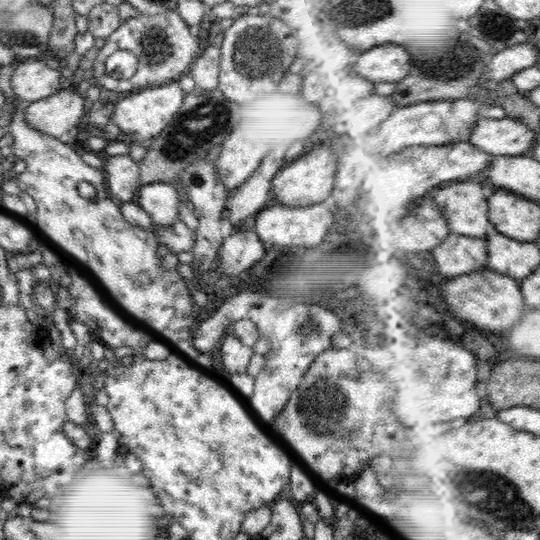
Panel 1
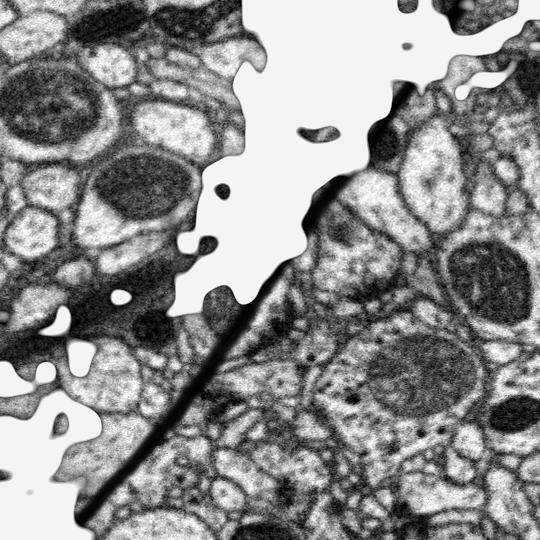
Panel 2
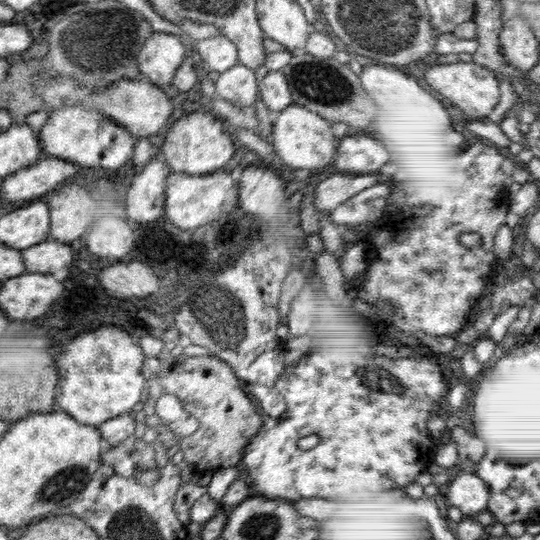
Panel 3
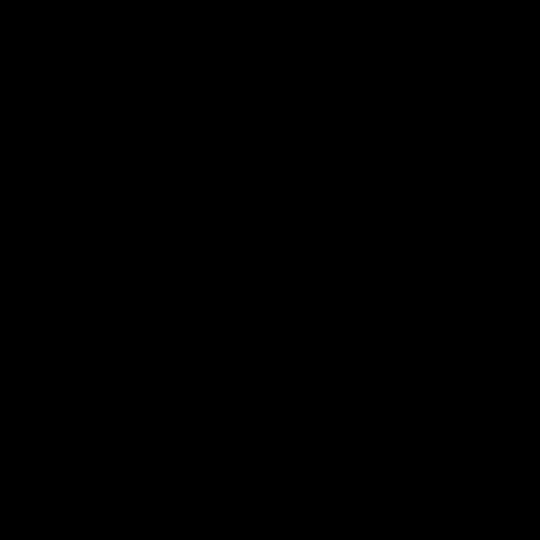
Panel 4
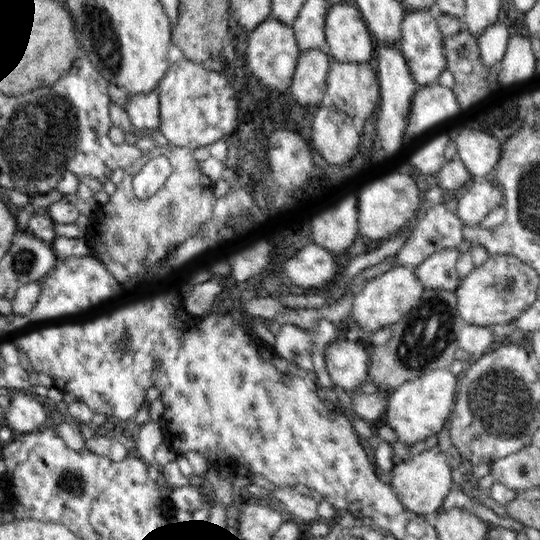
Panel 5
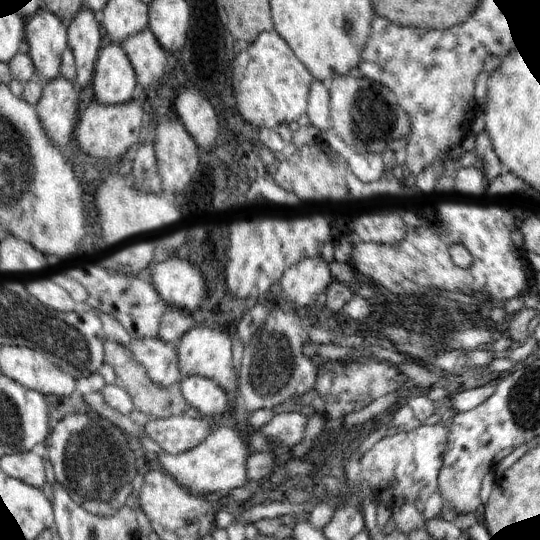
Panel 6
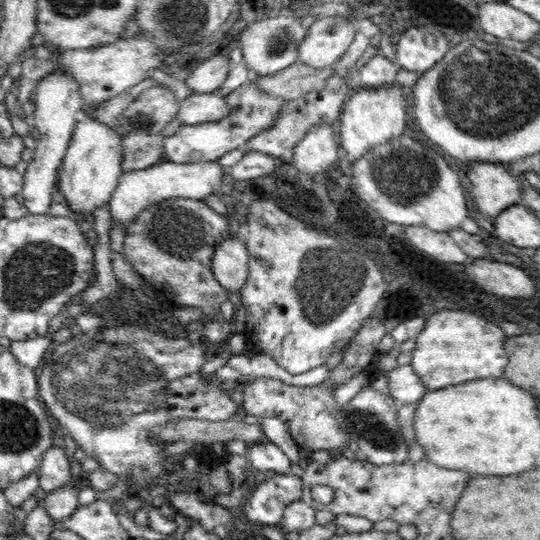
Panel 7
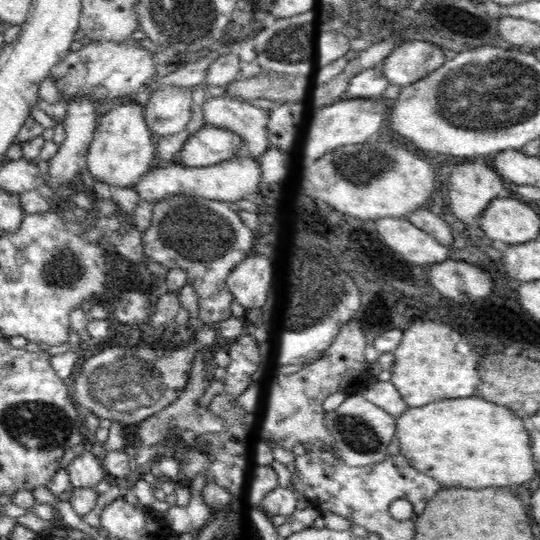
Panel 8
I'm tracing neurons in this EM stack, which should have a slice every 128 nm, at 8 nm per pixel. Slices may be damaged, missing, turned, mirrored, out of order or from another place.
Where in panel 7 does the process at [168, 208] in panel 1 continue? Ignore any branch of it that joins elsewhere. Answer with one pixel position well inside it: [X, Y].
[200, 142]

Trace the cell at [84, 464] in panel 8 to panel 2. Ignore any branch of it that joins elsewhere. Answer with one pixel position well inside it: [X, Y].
[467, 439]

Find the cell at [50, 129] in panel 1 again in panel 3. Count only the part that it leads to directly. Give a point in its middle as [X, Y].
[470, 86]

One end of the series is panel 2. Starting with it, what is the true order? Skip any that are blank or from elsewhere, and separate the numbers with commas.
2, 7, 8, 6, 3, 5, 1

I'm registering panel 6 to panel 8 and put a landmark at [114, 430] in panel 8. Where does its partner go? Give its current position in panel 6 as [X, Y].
[519, 340]

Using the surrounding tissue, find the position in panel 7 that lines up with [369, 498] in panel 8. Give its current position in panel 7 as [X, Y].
[396, 501]

